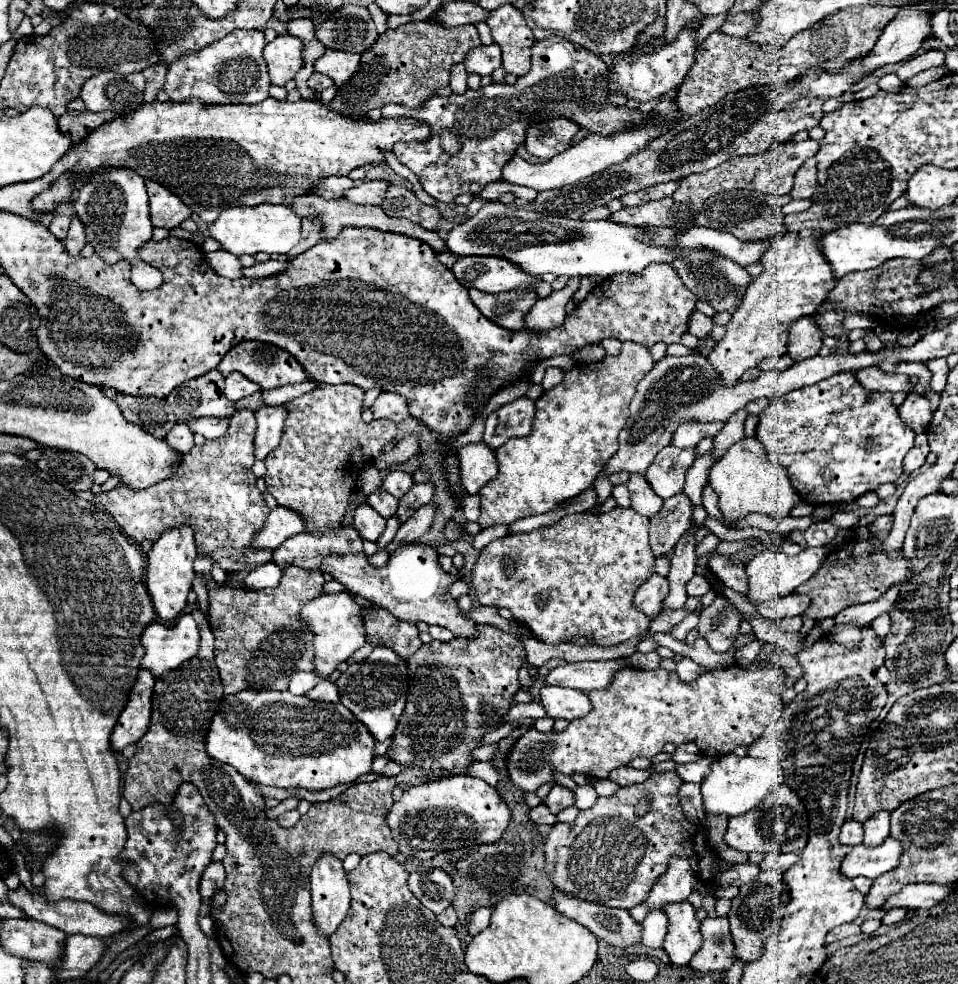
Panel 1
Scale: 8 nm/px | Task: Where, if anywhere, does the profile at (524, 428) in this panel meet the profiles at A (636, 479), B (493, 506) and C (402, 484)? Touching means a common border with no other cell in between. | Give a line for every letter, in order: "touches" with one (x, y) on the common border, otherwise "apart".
A: apart
B: touches (526, 434)
C: apart

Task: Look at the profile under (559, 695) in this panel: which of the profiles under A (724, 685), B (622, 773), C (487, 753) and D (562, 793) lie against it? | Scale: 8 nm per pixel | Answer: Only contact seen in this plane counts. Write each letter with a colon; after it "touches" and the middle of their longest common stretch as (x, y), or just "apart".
A: touches (588, 712)
B: apart
C: apart
D: apart

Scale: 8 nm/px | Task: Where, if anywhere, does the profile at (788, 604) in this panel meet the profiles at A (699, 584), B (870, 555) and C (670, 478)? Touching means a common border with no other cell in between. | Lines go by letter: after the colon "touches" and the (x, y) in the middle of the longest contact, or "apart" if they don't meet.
A: apart
B: touches (808, 597)
C: apart

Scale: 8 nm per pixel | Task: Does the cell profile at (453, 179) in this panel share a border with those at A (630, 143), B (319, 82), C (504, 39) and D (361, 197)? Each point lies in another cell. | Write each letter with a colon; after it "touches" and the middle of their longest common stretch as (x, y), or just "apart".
A: touches (622, 130)
B: apart
C: touches (530, 60)
D: apart

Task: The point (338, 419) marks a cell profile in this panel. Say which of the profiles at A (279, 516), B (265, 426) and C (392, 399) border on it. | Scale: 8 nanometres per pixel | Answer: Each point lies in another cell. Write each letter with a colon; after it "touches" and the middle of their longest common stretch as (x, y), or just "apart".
A: touches (296, 513)
B: touches (282, 431)
C: touches (385, 419)

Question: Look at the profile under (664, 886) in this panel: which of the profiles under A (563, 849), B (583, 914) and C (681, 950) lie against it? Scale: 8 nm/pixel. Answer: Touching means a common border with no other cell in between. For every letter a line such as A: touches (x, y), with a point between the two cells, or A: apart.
A: touches (663, 873)
B: touches (633, 917)
C: touches (674, 902)

